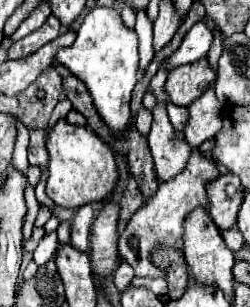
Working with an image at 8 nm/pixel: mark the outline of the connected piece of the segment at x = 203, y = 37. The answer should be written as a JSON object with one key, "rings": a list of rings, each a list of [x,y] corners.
{"rings":[[[198,22],[188,30],[188,34],[184,36],[176,54],[164,58],[160,62],[160,66],[170,70],[170,68],[176,68],[176,66],[182,66],[182,64],[188,64],[188,62],[202,60],[202,58],[206,58],[212,40],[214,40],[214,34],[202,22]]]}

